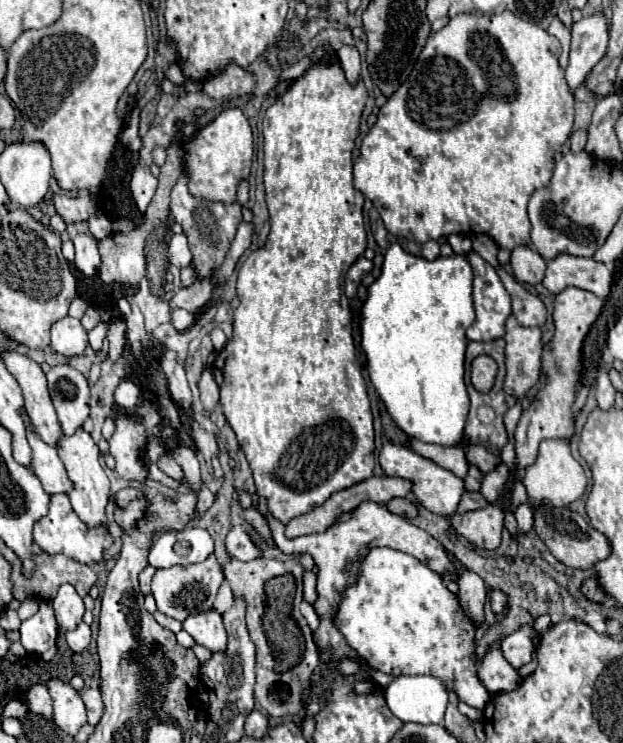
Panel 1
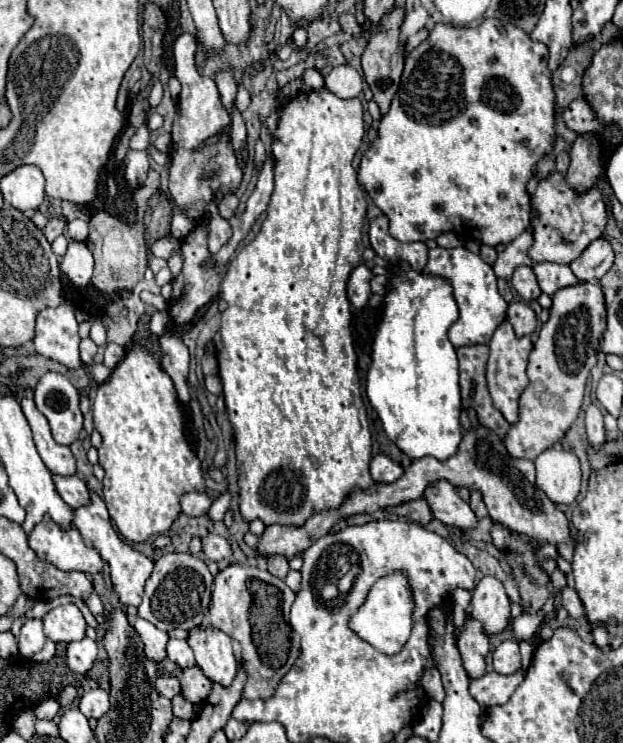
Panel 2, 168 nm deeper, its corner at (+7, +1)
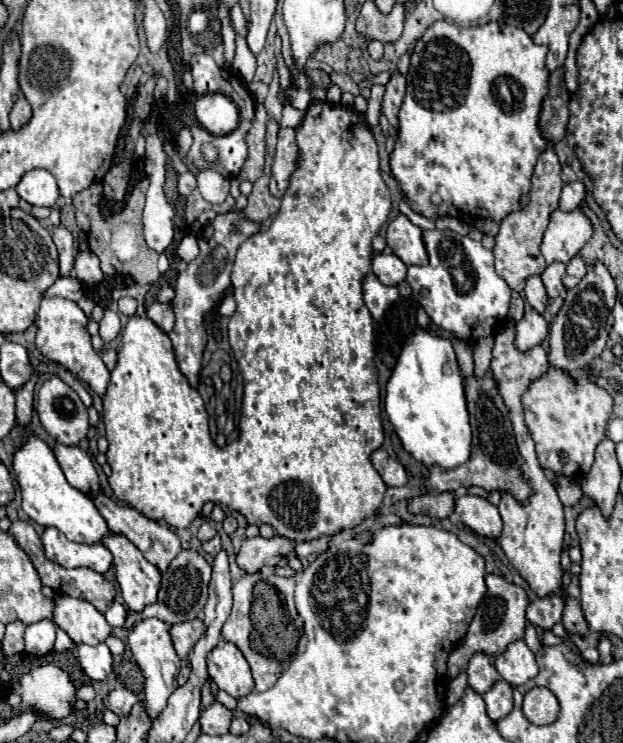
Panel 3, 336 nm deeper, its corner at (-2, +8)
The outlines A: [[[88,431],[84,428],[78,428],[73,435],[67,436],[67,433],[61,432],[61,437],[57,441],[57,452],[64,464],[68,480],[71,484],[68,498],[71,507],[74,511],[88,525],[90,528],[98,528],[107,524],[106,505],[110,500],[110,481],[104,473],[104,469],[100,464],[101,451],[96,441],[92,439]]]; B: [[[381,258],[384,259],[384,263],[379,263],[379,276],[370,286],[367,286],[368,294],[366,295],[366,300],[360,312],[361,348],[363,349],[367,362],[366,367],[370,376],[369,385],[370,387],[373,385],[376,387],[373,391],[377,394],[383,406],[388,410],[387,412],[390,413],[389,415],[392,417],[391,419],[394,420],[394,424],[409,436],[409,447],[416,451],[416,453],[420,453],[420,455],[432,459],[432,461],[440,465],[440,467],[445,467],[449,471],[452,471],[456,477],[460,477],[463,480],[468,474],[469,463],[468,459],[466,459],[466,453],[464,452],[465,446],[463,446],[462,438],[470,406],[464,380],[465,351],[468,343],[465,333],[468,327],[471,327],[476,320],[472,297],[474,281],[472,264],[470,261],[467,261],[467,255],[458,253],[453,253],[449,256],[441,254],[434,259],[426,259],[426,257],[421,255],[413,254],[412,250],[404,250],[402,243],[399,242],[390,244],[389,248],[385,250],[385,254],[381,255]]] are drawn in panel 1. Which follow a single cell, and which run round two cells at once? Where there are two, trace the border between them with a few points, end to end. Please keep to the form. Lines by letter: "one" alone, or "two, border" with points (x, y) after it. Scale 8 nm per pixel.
A: one
B: two, border (409, 436), (413, 435), (419, 440), (431, 443), (462, 446)

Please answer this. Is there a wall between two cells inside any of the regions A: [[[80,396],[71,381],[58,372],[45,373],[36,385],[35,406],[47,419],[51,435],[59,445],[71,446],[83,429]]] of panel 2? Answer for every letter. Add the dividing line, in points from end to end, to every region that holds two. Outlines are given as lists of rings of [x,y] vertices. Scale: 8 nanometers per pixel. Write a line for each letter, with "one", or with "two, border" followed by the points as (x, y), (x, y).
A: one

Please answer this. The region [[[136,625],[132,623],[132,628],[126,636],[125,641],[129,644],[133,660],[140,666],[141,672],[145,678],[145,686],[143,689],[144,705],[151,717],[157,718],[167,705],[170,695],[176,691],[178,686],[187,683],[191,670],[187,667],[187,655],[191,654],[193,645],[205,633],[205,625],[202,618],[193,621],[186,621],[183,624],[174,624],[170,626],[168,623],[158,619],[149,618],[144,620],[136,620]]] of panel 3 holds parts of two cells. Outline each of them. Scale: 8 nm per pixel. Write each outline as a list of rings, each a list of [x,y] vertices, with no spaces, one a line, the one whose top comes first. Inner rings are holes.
[[[158,618],[136,620],[126,636],[125,641],[129,644],[133,660],[140,666],[145,678],[143,689],[144,705],[151,717],[157,718],[167,705],[170,695],[179,686],[178,677],[181,671],[181,659],[174,648],[170,625]]]
[[[202,618],[186,621],[183,624],[170,626],[170,633],[176,653],[181,659],[181,671],[178,677],[179,686],[187,683],[191,670],[187,667],[187,655],[191,654],[193,645],[205,633],[205,625]]]

